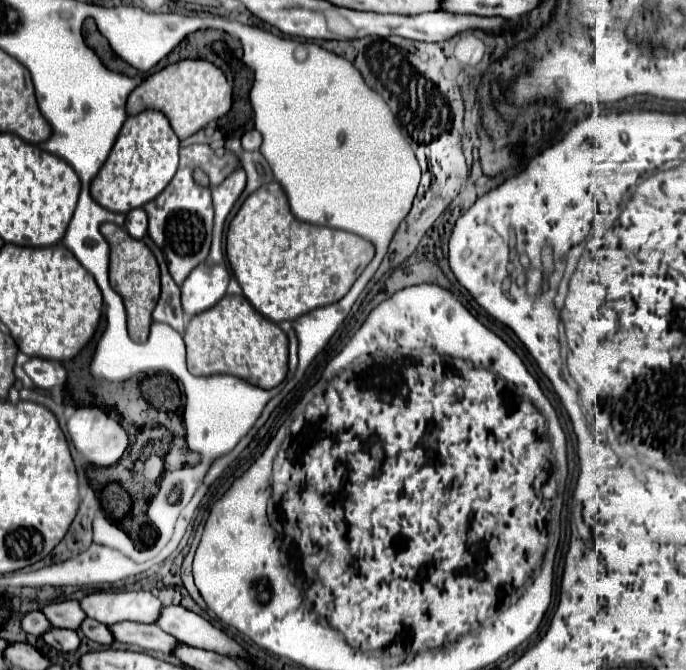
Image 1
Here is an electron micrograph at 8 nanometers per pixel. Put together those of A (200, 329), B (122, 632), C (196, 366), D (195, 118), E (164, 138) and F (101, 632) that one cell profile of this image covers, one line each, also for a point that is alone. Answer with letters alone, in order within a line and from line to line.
A C
B
D
E
F

